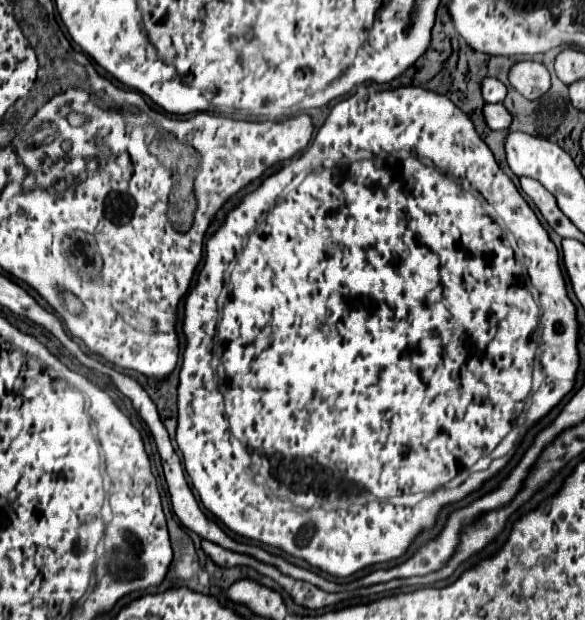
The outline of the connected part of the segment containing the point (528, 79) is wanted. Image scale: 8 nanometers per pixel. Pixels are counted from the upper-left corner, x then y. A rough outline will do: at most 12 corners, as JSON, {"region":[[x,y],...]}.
{"region":[[520,61],[510,69],[510,83],[526,99],[550,89],[542,63]]}

